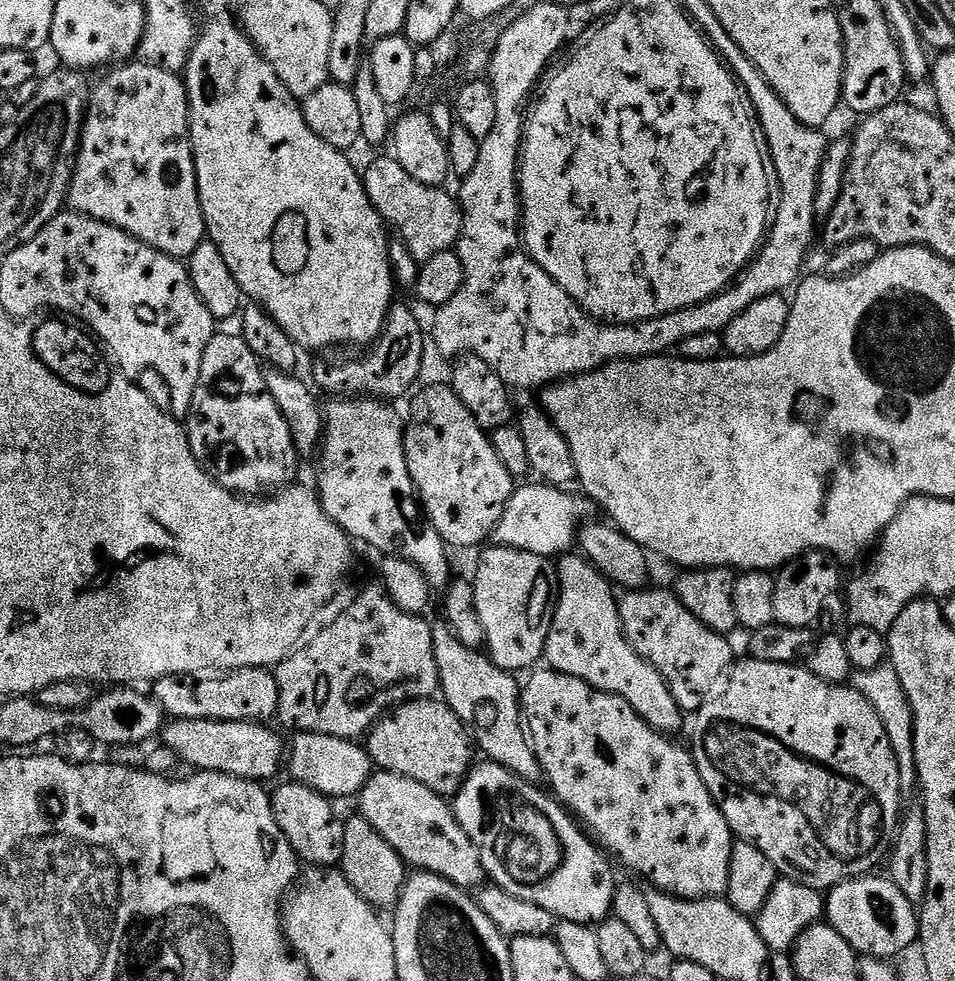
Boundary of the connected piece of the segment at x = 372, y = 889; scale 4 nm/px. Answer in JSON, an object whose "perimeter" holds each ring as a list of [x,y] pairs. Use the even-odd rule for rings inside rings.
{"perimeter":[[[353,814],[344,820],[344,849],[339,867],[350,886],[354,886],[354,890],[367,904],[377,910],[395,909],[400,901],[400,892],[404,889],[406,865],[394,846],[390,846],[390,842],[386,842],[386,838],[382,838],[382,834],[378,834],[378,830],[374,830],[364,816]]]}

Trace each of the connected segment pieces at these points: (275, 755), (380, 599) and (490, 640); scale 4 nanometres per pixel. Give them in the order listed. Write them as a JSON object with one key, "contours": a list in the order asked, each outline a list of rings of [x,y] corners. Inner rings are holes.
{"contours":[[[[169,719],[162,729],[163,747],[174,750],[181,765],[189,764],[192,770],[201,772],[225,772],[227,776],[241,776],[244,780],[265,782],[272,780],[280,772],[280,764],[286,760],[286,740],[276,732],[271,732],[263,723],[222,722],[221,720],[174,720]]],[[[375,587],[366,589],[329,628],[322,629],[312,641],[309,639],[303,646],[297,647],[296,651],[288,659],[283,660],[275,669],[276,681],[278,682],[278,710],[276,716],[286,727],[293,728],[293,733],[313,732],[314,734],[326,734],[343,740],[359,741],[361,737],[372,731],[377,720],[399,708],[401,704],[407,704],[409,700],[427,700],[437,695],[440,688],[440,675],[438,674],[438,662],[434,658],[433,625],[431,623],[427,624],[427,619],[424,616],[406,614],[389,598],[383,587]]],[[[485,547],[478,556],[477,572],[472,582],[475,608],[483,626],[488,655],[500,669],[518,674],[520,670],[533,669],[536,666],[534,664],[543,657],[546,638],[552,625],[552,605],[556,594],[555,565],[545,556],[513,548],[491,547]]]]}

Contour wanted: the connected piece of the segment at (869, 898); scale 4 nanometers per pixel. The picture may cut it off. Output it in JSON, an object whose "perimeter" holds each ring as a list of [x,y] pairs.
{"perimeter":[[[869,874],[867,876],[858,876],[851,880],[843,880],[840,884],[833,884],[826,892],[826,922],[834,930],[838,930],[838,934],[842,934],[842,938],[846,938],[846,942],[850,942],[850,946],[864,958],[875,958],[878,960],[888,960],[892,956],[900,956],[913,943],[917,943],[920,935],[920,917],[918,915],[917,905],[910,902],[910,898],[906,898],[906,894],[902,894],[902,890],[898,890],[898,886],[887,875],[876,876],[880,874]]]}

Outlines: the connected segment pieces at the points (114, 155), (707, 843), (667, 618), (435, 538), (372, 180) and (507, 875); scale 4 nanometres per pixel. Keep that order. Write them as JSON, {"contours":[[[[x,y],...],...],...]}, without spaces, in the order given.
{"contours":[[[[128,62],[123,66],[113,67],[109,72],[112,73],[97,88],[95,85],[91,89],[88,98],[84,113],[84,127],[80,129],[80,146],[76,149],[76,162],[72,169],[72,183],[68,185],[67,207],[73,212],[80,213],[82,216],[89,216],[95,220],[113,224],[115,228],[121,228],[126,234],[138,238],[143,244],[150,245],[150,247],[162,254],[173,256],[175,260],[187,261],[188,257],[194,254],[194,250],[198,250],[198,246],[205,243],[206,229],[198,186],[196,185],[196,167],[192,157],[192,139],[188,133],[188,91],[184,81],[177,73],[167,72],[158,66],[143,62]]],[[[533,671],[528,676],[533,675],[529,678],[528,685],[526,683],[523,685],[520,693],[520,711],[528,738],[532,742],[532,749],[540,763],[543,779],[546,784],[548,780],[549,786],[547,785],[547,787],[554,793],[555,799],[585,829],[593,828],[600,835],[601,841],[599,840],[599,843],[609,857],[615,858],[617,856],[630,871],[637,872],[641,876],[641,878],[639,877],[641,881],[649,880],[652,883],[649,885],[653,889],[666,892],[670,896],[676,896],[679,900],[707,900],[723,897],[728,891],[728,879],[730,878],[730,854],[734,843],[732,827],[728,825],[722,810],[714,802],[706,782],[702,782],[702,774],[698,774],[698,766],[692,760],[691,751],[685,745],[683,748],[682,745],[675,744],[672,741],[675,739],[669,738],[665,733],[658,732],[655,728],[650,727],[622,698],[599,692],[597,688],[592,688],[586,682],[582,682],[578,678],[570,678],[561,672],[538,671]]],[[[645,586],[619,597],[620,625],[624,628],[624,637],[647,664],[662,674],[681,712],[695,714],[717,691],[716,683],[725,679],[734,663],[732,648],[728,645],[729,637],[698,622],[698,618],[682,606],[675,591],[663,592],[652,587]]],[[[336,398],[332,405],[322,412],[324,430],[318,449],[320,473],[316,476],[315,491],[326,514],[353,541],[365,540],[384,556],[402,558],[412,562],[426,574],[428,585],[433,590],[444,590],[453,579],[447,562],[447,547],[438,530],[424,515],[423,507],[416,495],[416,487],[406,466],[404,449],[404,420],[395,407],[375,398]]],[[[392,156],[374,161],[363,173],[362,179],[371,204],[385,223],[404,238],[411,254],[420,264],[427,263],[430,258],[453,249],[459,243],[464,213],[459,201],[445,189],[422,186],[416,179],[410,178]]],[[[483,763],[473,767],[456,793],[454,811],[470,842],[478,846],[487,879],[503,892],[534,902],[534,906],[542,906],[542,910],[550,910],[557,921],[569,920],[596,926],[607,920],[618,883],[617,877],[612,877],[609,857],[583,836],[585,833],[581,825],[547,791],[539,792],[541,789],[537,785],[529,784],[502,766]]]]}

